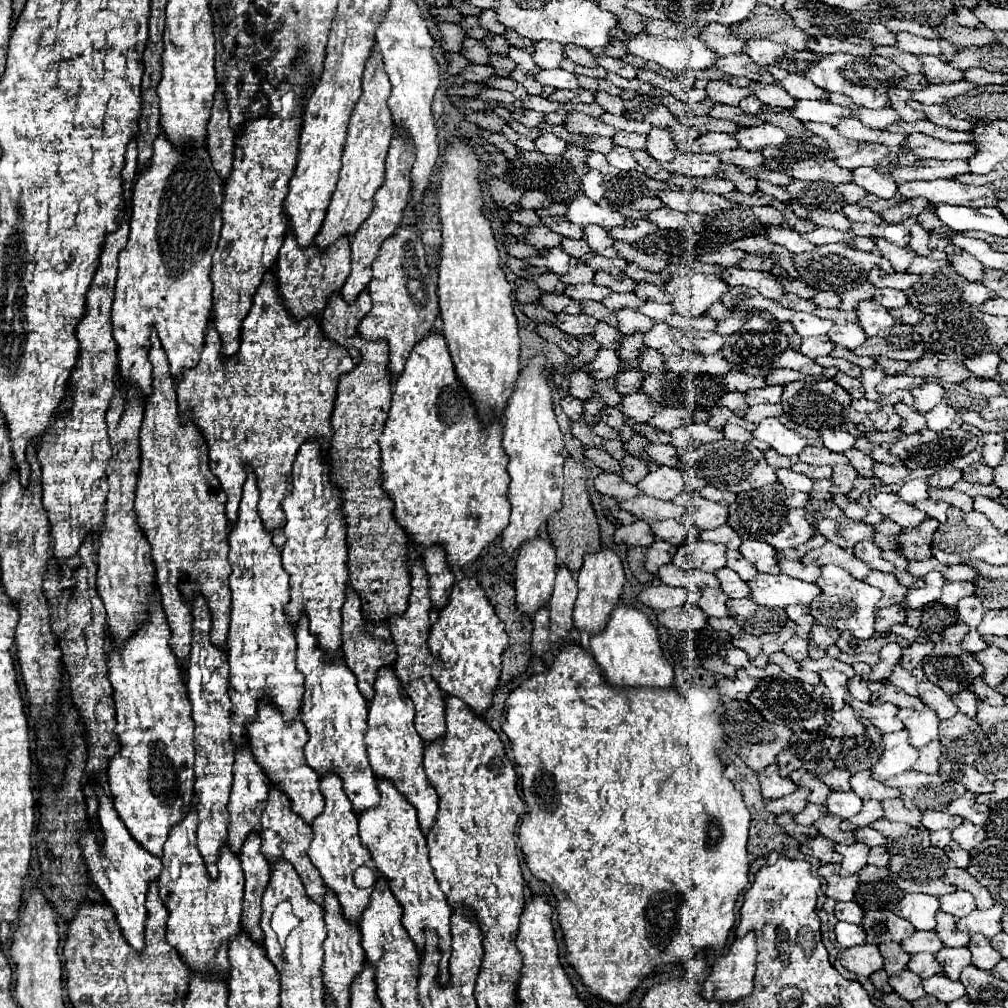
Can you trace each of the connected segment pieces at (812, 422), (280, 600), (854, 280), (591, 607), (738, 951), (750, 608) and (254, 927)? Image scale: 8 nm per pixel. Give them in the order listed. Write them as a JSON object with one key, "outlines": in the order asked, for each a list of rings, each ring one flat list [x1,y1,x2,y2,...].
{"outlines":[[[820,380,820,382,790,382,784,386,782,394,782,408,784,414,790,416,796,424,804,424,808,428,836,428,836,430,850,430,856,426,862,416,852,410,852,396,834,380]],[[246,468,248,480,244,484,242,492,242,502,238,508,238,518,230,528,228,542,230,542,230,590,232,590,232,618,230,618,230,628,228,628,228,638,226,638,226,652,228,652,228,662,230,662,230,686,232,686,232,712,234,712,234,722,232,722,232,736,234,736,234,746,240,746,242,738,246,736,246,722,250,722,256,716,256,702,264,696,270,696,272,702,284,712,284,716,290,720,296,716,298,706,302,704,302,674,296,668,296,630,292,622,288,620,284,608,290,602,290,578,286,570,280,564,280,548,272,544,274,532,266,530,260,514,258,514,258,482,254,478,254,470]],[[846,242,826,244,826,246,820,246,814,252,796,254,794,262,796,262,796,268,800,272,798,278,802,278,806,284,810,284,818,290,834,290,834,292,846,292,846,290,856,288,856,284,862,284,862,280,872,270,872,266,878,266,880,270,884,270,888,274,894,272,894,268,890,266,890,262,886,262,886,258,872,256,872,252,856,250,854,246,850,246]],[[602,546,598,552,586,554,584,564,578,572,578,598,574,604,574,626,580,630,586,630,590,634,602,630,614,604,618,602,618,598,622,594,624,582,626,582,626,576,624,576,622,560,612,548]],[[750,930,742,938,734,938,730,948,714,958,712,970,704,982,702,994,718,1002,732,1002,752,992,756,972,756,936]],[[752,598,730,600,728,606,730,606,730,614,744,628,744,632,754,636,780,632,782,626,788,622,784,610,770,610,766,606,758,606]],[[252,832,240,848,240,862,246,876,244,886,244,910,242,910,242,928,262,944,262,930,260,930,260,900,270,880,270,862,260,852,262,838,258,832]]]}

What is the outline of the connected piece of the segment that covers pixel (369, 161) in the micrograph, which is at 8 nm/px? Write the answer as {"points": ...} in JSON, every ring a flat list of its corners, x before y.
{"points":[[372,50,370,58,366,62,364,78,362,78,362,96,352,112,350,126,348,126,346,146,344,146,344,154,342,154,340,180,338,180,336,192,332,194,332,202,328,206,322,230,318,232,318,236,314,240,314,242,318,242,320,248,330,246,342,234,352,236,372,210,372,196,384,182,384,160,386,160,386,154,390,148,392,126,394,126,390,108,386,104,388,94,390,94,390,82,384,72,382,54]]}

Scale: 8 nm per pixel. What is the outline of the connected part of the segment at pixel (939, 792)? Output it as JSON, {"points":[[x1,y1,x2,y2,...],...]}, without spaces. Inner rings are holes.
{"points":[[914,770,894,776,886,780,884,784,902,790,904,806,916,808,920,812,942,810,952,800,962,798,966,794,966,788,960,782,948,782,938,774,930,776,930,774,922,774]]}

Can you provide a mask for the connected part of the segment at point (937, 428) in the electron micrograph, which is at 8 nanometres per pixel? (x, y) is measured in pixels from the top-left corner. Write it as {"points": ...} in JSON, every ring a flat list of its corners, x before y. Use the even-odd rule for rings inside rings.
{"points":[[940,402,936,408,932,408,930,412,924,414,926,416,926,422,928,422,928,428,934,430,934,432,942,432,946,428,950,428,950,424,960,416,960,412,944,402]]}

